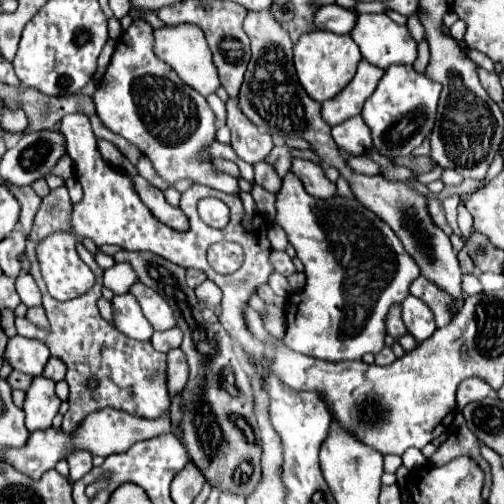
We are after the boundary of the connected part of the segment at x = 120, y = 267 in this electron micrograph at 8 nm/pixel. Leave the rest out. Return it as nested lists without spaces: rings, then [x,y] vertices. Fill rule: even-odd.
[[[113,264],[105,270],[105,286],[113,294],[125,294],[137,282],[137,274],[129,264]]]

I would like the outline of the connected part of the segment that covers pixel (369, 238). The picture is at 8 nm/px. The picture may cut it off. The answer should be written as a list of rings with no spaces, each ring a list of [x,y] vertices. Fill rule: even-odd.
[[[287,172],[281,182],[283,186],[275,194],[275,224],[285,230],[291,246],[305,266],[307,276],[303,292],[293,294],[287,304],[285,346],[293,352],[327,362],[361,360],[363,354],[381,352],[387,336],[385,316],[393,304],[401,304],[409,296],[411,282],[421,274],[417,262],[405,252],[397,234],[357,200],[345,200],[339,196],[339,202],[319,202],[305,192],[301,180],[291,176],[291,172]]]

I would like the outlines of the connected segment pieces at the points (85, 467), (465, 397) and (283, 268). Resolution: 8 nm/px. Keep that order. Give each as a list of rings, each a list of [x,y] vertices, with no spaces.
[[[73,452],[69,458],[67,458],[69,466],[71,466],[71,482],[77,482],[81,480],[81,476],[85,476],[89,472],[89,466],[91,466],[91,454],[89,452]]]
[[[481,378],[465,380],[457,390],[457,410],[463,410],[465,404],[479,402],[491,394],[491,386]]]
[[[273,250],[273,254],[271,254],[271,264],[273,264],[275,270],[277,270],[279,274],[283,274],[285,278],[291,276],[291,274],[295,274],[293,260],[291,260],[285,252],[277,252],[277,250]]]

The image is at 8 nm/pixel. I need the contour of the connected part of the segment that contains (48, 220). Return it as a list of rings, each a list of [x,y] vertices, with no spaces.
[[[59,186],[59,188],[51,190],[51,192],[43,198],[41,208],[39,208],[39,212],[37,212],[37,216],[35,216],[33,230],[31,230],[31,234],[29,234],[31,238],[27,240],[27,248],[25,248],[27,258],[29,258],[29,262],[31,262],[33,266],[39,266],[39,262],[37,262],[37,258],[35,258],[35,248],[37,248],[37,244],[39,244],[39,236],[43,238],[43,236],[47,236],[47,234],[51,234],[51,232],[55,232],[55,230],[65,228],[65,222],[67,222],[65,204],[71,204],[69,192],[67,192],[65,186]]]

